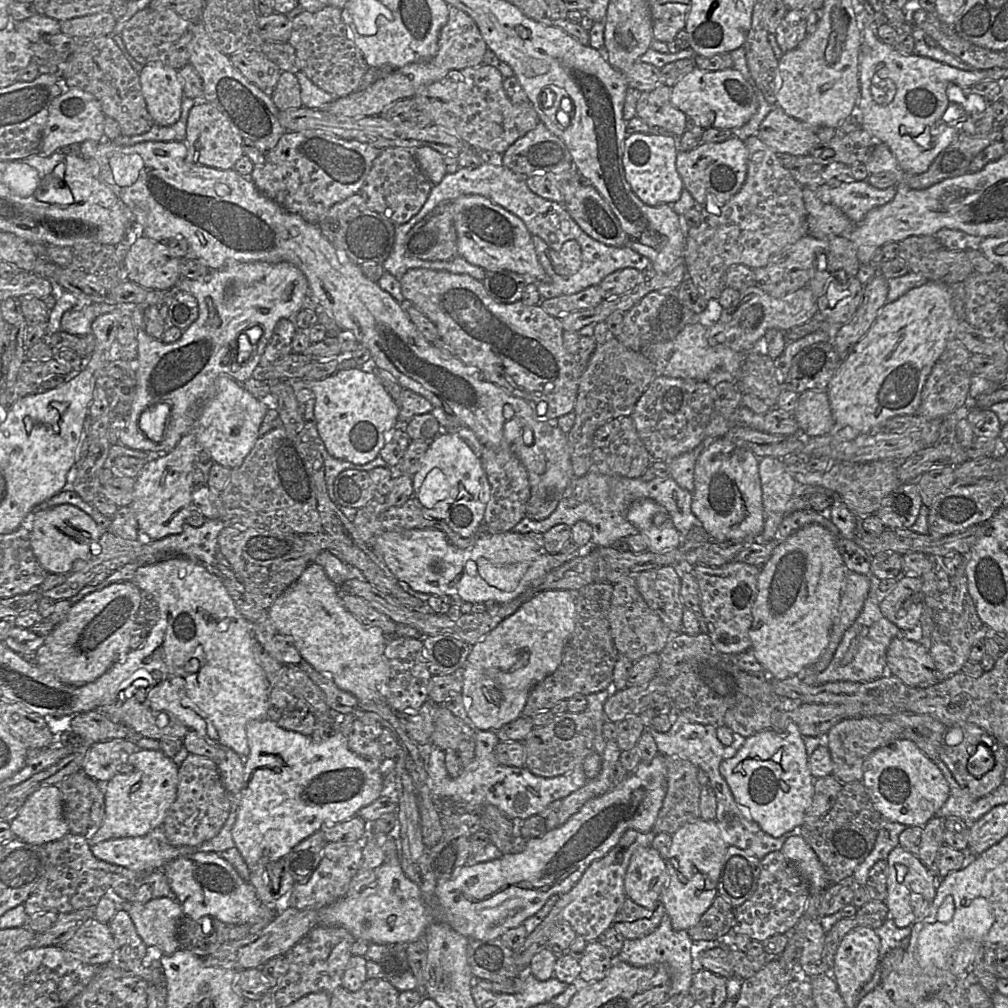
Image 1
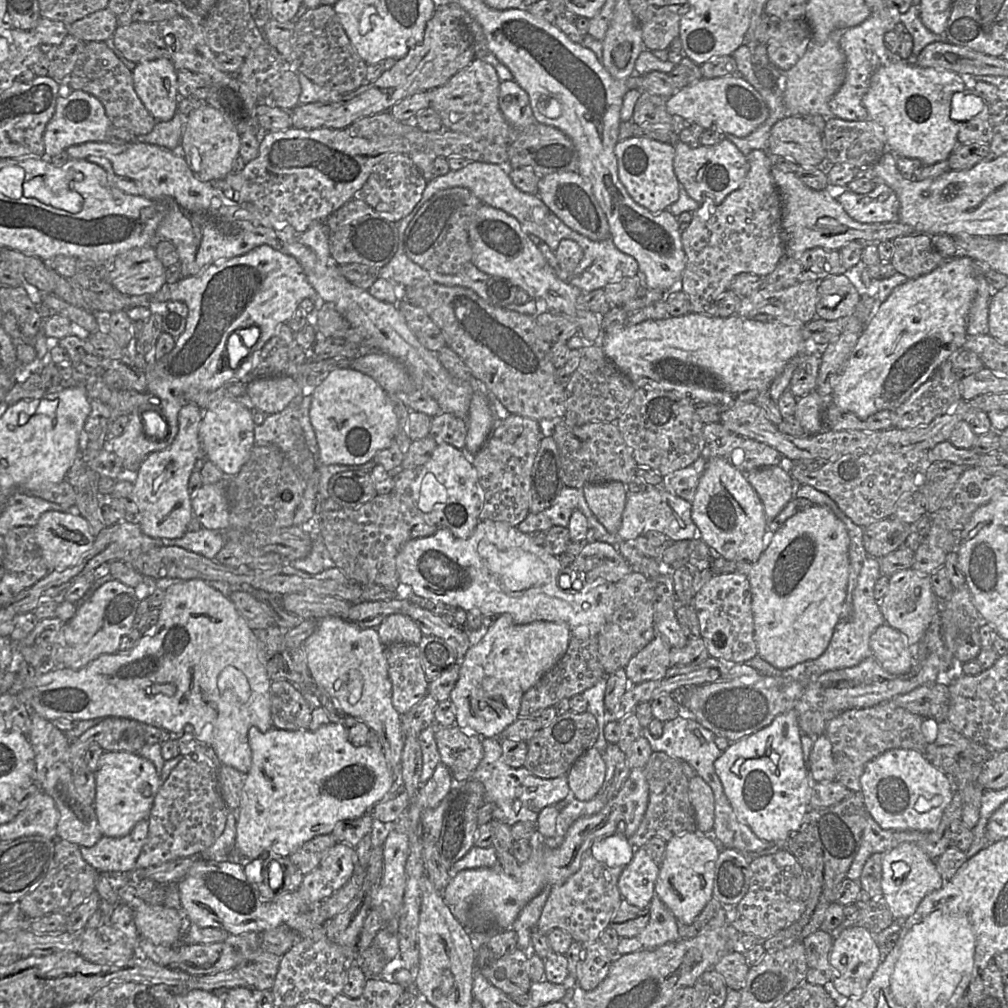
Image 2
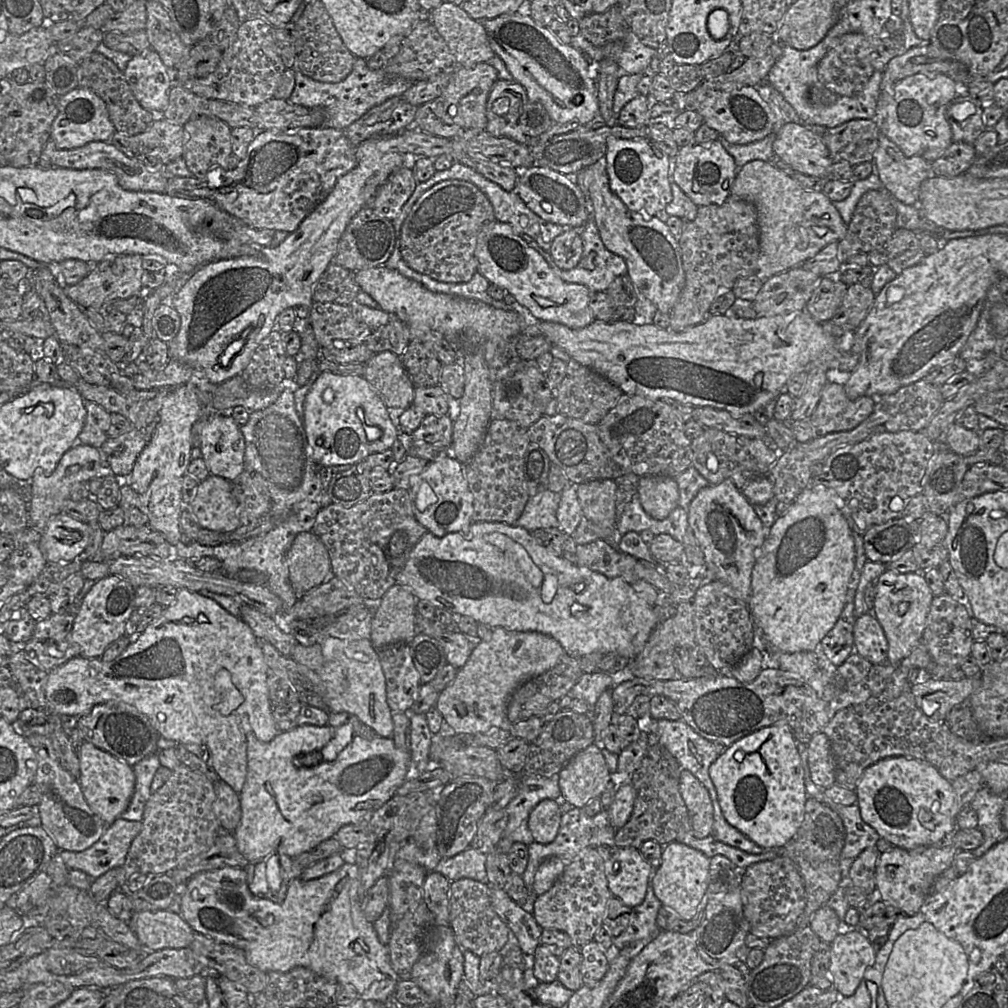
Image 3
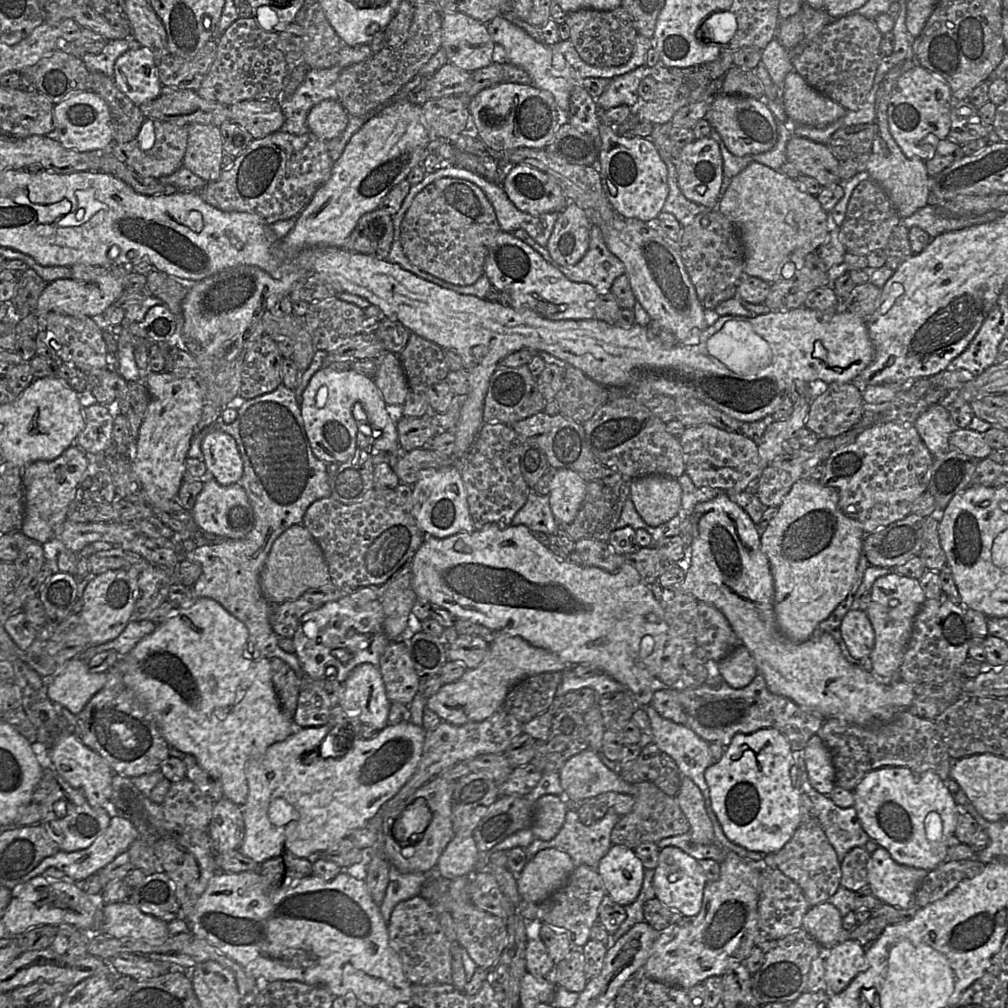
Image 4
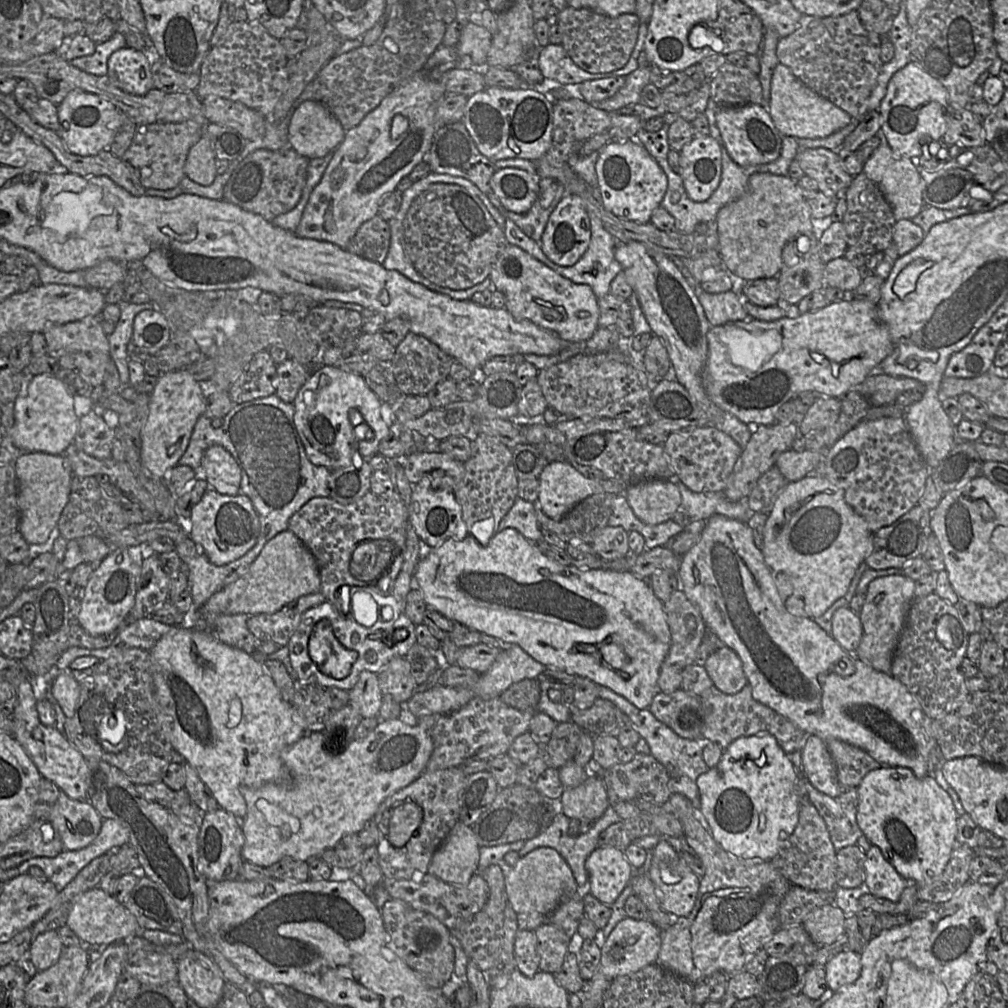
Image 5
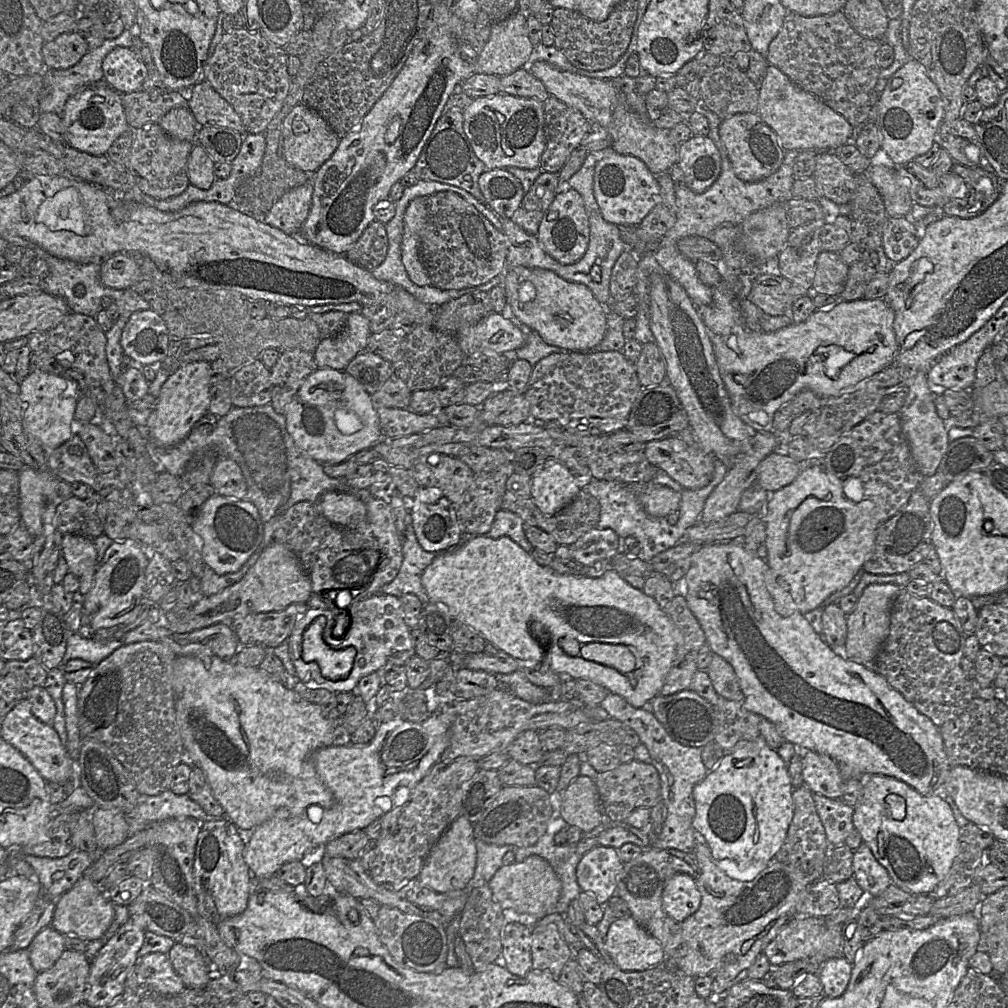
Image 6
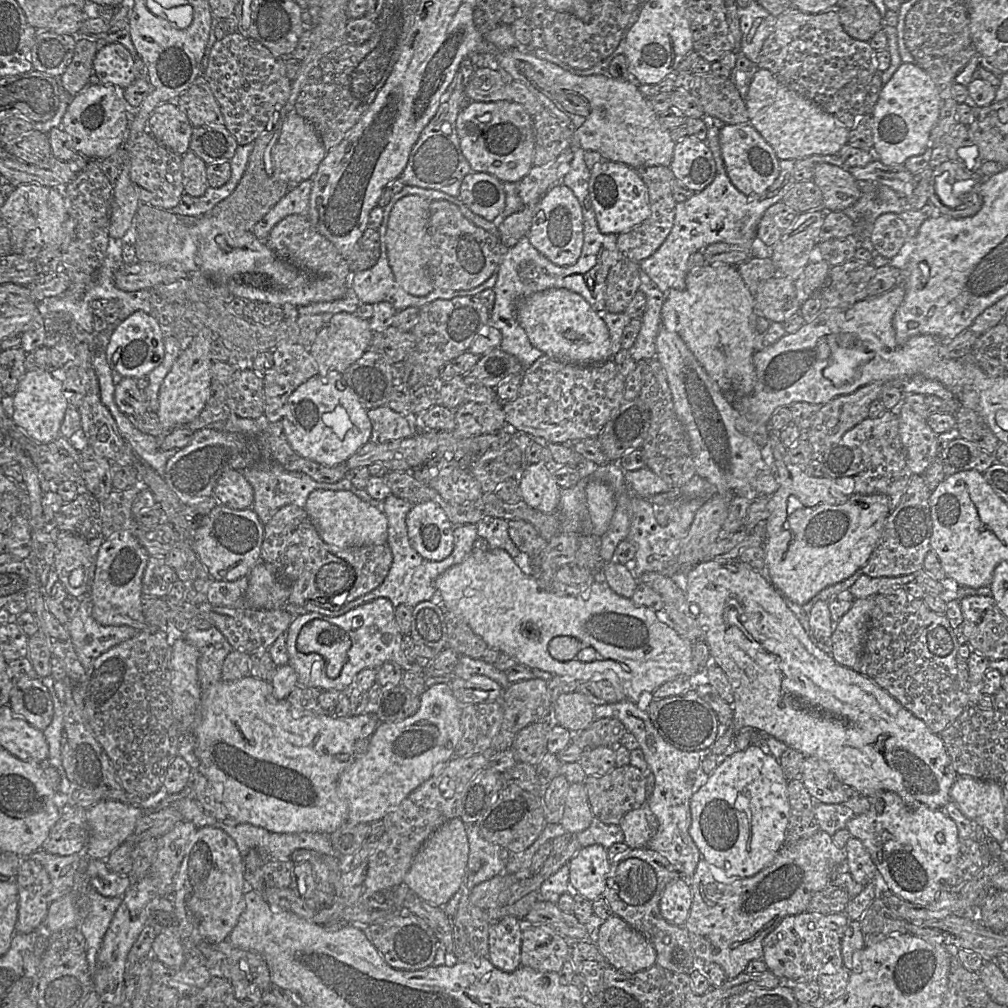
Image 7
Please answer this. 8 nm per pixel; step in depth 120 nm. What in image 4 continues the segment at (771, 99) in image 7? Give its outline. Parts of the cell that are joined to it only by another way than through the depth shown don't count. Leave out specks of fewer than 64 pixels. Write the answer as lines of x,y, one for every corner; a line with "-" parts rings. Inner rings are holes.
797,72
785,77
782,103
786,115
800,124
823,127
845,115
846,109
811,87

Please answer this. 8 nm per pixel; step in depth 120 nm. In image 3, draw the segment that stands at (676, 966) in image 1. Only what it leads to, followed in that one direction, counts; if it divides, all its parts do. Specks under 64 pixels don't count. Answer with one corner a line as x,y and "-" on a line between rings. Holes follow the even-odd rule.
650,876
643,902
633,908
634,921
620,935
613,938
612,953
616,953
626,946
642,946
651,941
661,931
656,923
661,906
651,885

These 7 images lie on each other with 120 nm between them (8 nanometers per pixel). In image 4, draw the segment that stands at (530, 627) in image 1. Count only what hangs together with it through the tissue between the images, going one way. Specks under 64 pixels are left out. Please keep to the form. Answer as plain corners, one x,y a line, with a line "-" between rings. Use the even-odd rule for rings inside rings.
500,633
488,644
482,662
474,669
467,669
457,681
443,684
427,699
426,708
453,725
480,722
502,709
507,693
519,681
544,672
563,672
567,667
556,654
532,646
521,637

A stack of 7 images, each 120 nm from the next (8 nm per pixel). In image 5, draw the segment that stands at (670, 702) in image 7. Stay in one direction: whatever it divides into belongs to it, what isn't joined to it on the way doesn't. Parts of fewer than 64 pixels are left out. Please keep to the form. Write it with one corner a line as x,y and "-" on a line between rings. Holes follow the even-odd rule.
683,689
672,693
657,692
649,706
651,713
682,738
701,738
703,710
698,696

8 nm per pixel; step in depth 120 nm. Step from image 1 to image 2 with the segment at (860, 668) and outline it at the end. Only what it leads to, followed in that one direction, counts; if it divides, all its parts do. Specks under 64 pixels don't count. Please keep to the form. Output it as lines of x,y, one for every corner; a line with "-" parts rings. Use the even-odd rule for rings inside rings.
868,556
863,562
856,589
853,593
853,615
851,621
838,624
838,627
834,629
827,649
821,656
814,660
803,662
805,664
804,679
798,681
810,681
827,671
854,667
872,656
869,646
870,637
880,625
885,624
885,619
880,610
880,601
874,598
874,586
880,576
879,561

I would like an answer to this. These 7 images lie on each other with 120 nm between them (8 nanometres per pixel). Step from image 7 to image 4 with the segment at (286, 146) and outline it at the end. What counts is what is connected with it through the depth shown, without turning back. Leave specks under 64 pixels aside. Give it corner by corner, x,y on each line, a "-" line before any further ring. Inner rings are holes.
323,100
310,109
306,122
309,132
330,141
345,130
349,117
337,100

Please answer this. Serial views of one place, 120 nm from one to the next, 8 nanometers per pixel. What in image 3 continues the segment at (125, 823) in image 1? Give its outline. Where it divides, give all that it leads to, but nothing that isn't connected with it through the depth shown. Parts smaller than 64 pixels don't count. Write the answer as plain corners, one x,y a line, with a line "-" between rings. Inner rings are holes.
86,741
81,743
77,753
80,761
78,782
82,792
94,812
106,825
110,825
120,818
129,806
135,791
134,769
112,754

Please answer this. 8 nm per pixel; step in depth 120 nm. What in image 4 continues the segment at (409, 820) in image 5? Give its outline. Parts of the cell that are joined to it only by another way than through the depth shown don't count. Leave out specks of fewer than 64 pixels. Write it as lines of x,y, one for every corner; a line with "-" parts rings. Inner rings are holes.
418,798
406,806
395,819
392,826
392,835
397,842
405,842
413,834
421,834
427,828
430,820
431,812
425,800

